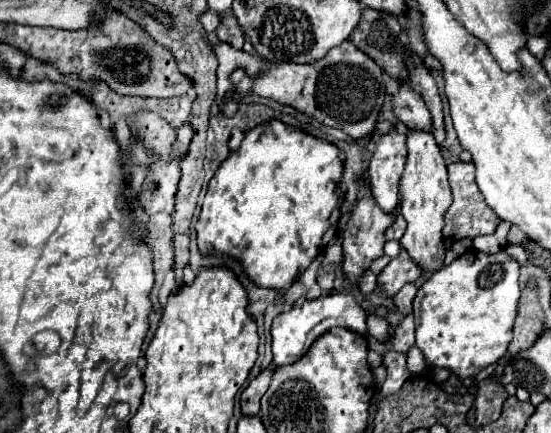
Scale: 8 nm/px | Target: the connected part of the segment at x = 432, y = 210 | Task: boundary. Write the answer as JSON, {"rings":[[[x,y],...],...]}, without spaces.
{"rings":[[[409,130],[407,132],[407,164],[403,178],[399,182],[399,214],[407,220],[407,232],[403,234],[401,248],[405,248],[411,258],[423,270],[439,270],[445,258],[445,244],[441,236],[443,214],[451,204],[451,188],[447,182],[447,168],[431,132]]]}

